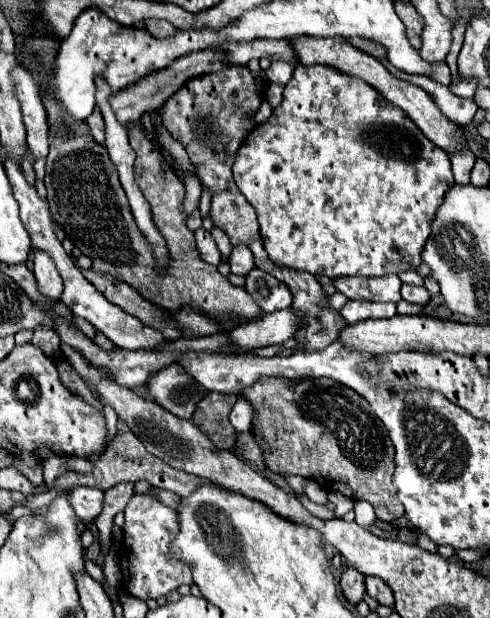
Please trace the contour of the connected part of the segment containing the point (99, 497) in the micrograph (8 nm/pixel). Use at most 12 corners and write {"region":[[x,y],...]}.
{"region":[[73,488],[69,500],[87,524],[103,512],[105,492]]}

